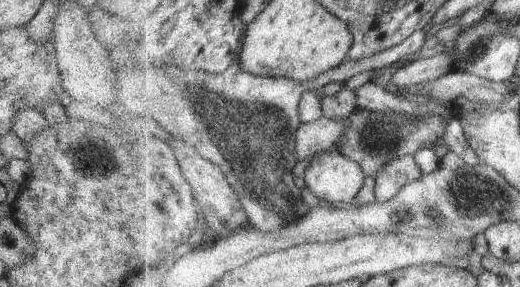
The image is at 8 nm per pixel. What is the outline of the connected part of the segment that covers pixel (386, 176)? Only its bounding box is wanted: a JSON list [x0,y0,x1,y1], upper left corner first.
[375,155,423,204]

